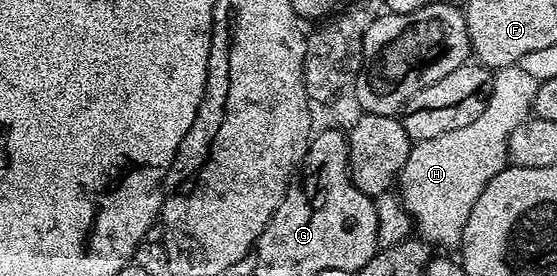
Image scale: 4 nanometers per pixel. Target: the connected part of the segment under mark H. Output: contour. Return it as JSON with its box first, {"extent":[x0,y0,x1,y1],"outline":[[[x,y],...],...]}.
{"extent":[398,64,539,248],"outline":[[[521,64],[497,68],[491,78],[490,95],[486,99],[485,108],[475,121],[461,129],[441,134],[440,137],[417,140],[411,146],[408,161],[398,178],[398,195],[421,238],[435,246],[457,248],[461,244],[463,227],[472,206],[487,187],[488,181],[508,165],[507,139],[512,129],[518,128],[529,118],[538,85],[539,80],[529,76]]]}

